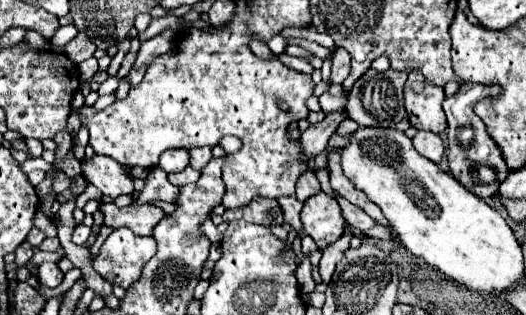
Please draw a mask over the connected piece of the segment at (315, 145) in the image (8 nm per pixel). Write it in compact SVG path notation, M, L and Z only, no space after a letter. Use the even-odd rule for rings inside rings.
M338 110L338 112L330 112L326 114L326 118L314 126L310 126L306 132L302 132L300 136L300 144L302 148L306 150L306 156L308 158L314 158L316 154L320 154L326 146L328 146L328 140L330 136L336 132L338 124L346 118L346 112L344 110Z

